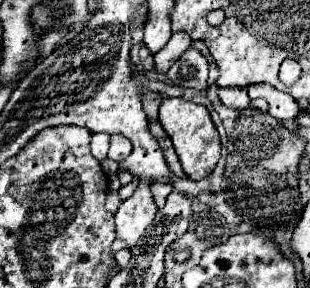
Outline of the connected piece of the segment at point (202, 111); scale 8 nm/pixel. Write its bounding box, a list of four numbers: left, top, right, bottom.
[160,97,220,179]

